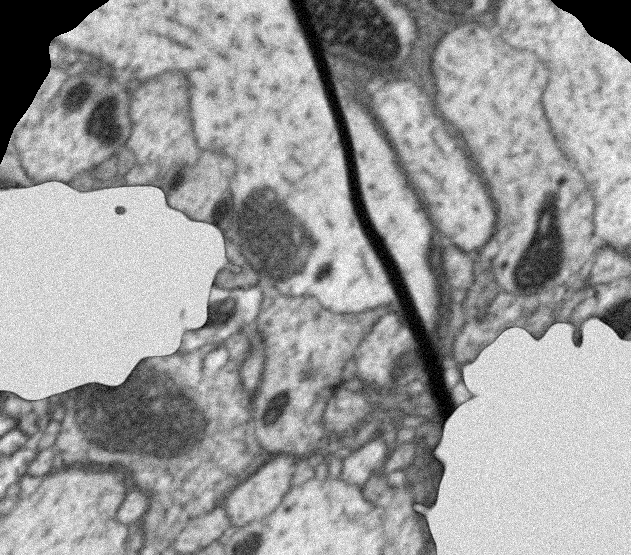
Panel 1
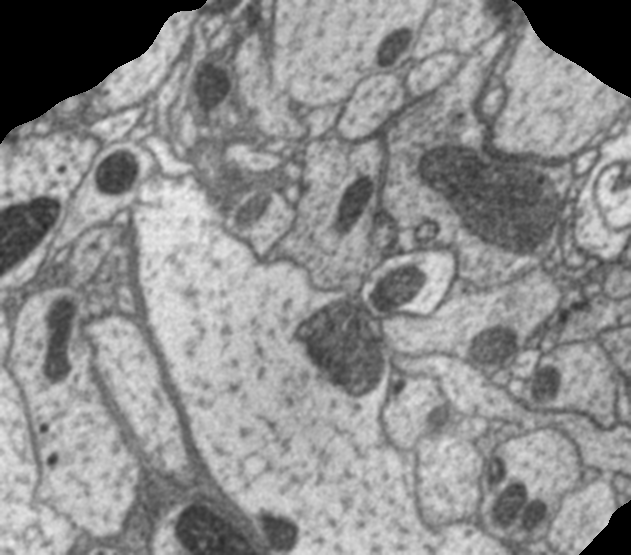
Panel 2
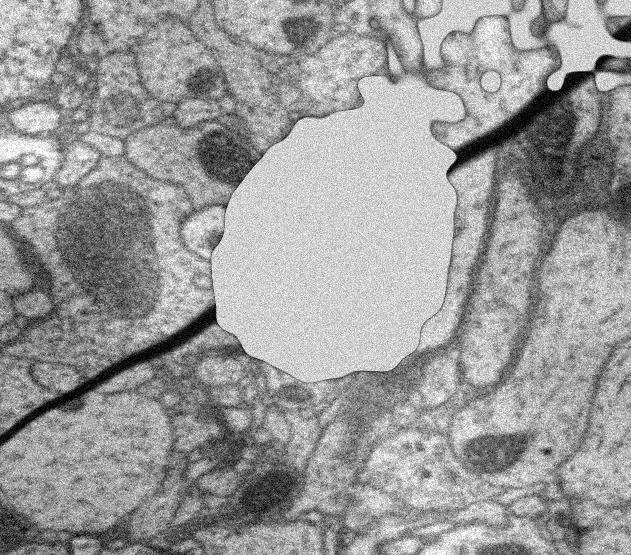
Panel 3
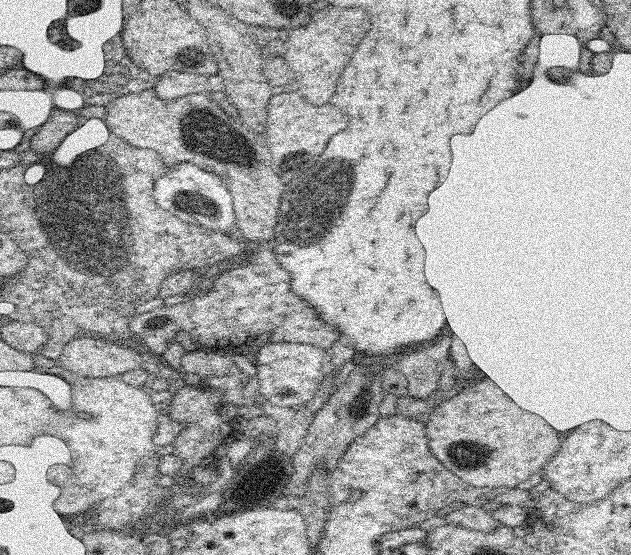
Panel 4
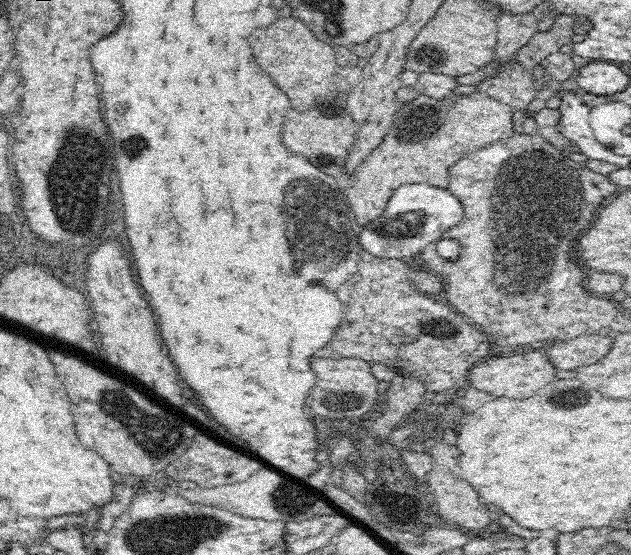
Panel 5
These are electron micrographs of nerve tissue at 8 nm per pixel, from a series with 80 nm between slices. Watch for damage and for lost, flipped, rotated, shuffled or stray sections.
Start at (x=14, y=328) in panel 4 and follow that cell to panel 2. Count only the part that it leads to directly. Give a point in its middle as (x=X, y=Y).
(x=426, y=76)

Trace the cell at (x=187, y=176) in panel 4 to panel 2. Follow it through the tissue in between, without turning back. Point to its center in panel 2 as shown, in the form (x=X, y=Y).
(x=416, y=282)

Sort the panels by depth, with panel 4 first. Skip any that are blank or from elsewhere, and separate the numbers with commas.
4, 3, 1, 5, 2

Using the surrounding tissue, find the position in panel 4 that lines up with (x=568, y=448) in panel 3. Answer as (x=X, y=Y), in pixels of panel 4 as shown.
(x=550, y=451)

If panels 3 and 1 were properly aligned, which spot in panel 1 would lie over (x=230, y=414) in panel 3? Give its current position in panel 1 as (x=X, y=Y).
(x=377, y=429)

